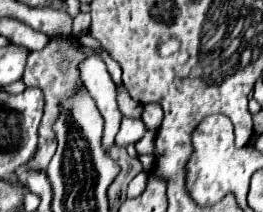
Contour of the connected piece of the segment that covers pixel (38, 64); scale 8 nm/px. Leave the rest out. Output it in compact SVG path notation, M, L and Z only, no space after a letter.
M50 37L48 45L40 51L32 51L26 59L26 69L24 69L24 75L22 75L22 81L26 87L38 87L42 89L44 93L44 99L46 99L46 105L44 105L44 117L42 117L42 123L40 123L40 129L38 129L38 151L34 153L34 157L22 165L18 171L16 171L16 177L20 177L22 173L26 171L46 171L52 155L56 153L56 135L52 131L52 125L56 123L60 111L62 111L62 105L66 99L70 99L70 95L74 95L78 91L78 87L82 87L82 79L80 79L80 63L86 59L86 53L80 49L80 45L76 43L74 37Z

